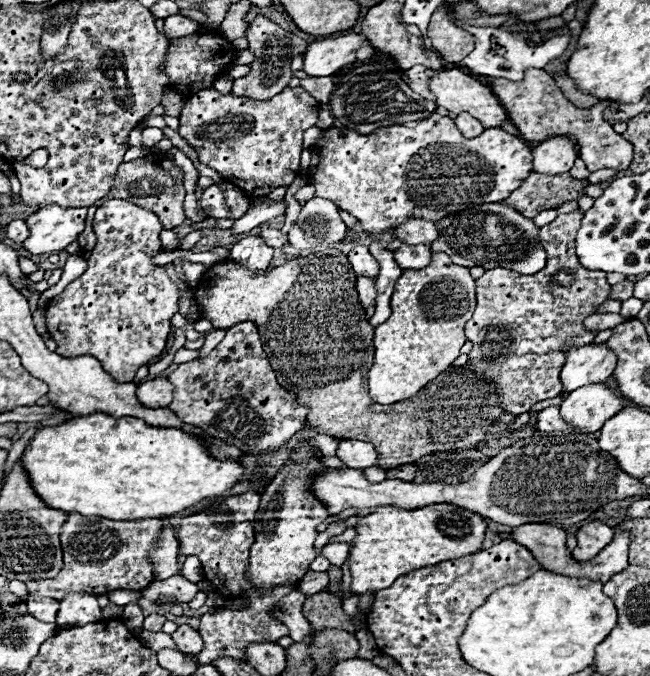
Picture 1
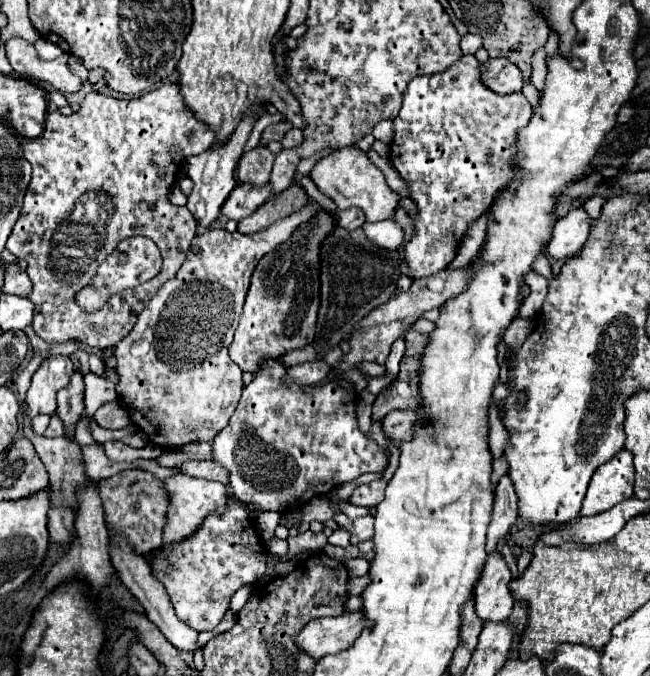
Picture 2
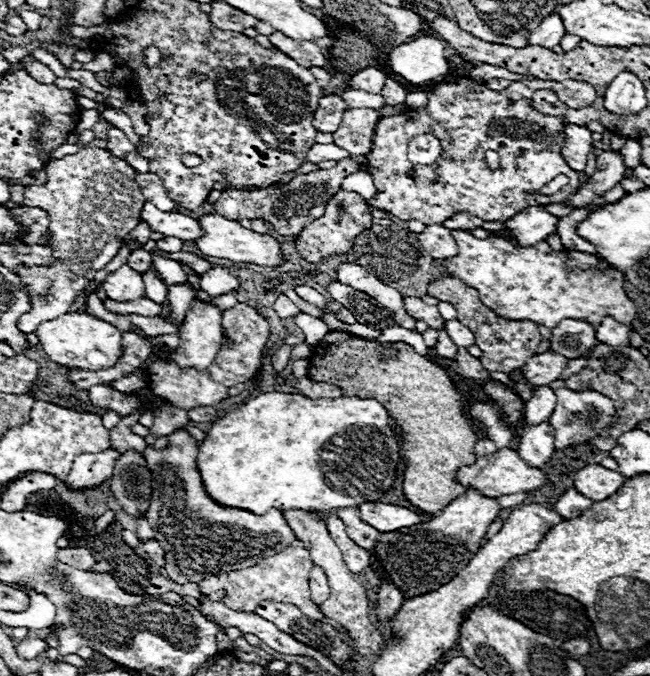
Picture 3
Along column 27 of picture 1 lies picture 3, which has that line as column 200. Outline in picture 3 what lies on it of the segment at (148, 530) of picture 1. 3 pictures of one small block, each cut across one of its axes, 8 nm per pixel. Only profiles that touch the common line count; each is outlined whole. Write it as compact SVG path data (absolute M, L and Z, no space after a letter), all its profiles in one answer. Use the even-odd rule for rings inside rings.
M294 540L294 544L290 544L288 548L284 548L282 552L260 560L256 566L252 568L244 568L238 572L230 572L230 574L220 574L220 576L208 576L208 580L200 582L200 588L204 594L212 594L214 590L224 590L224 604L228 608L234 608L234 612L254 612L254 606L258 606L260 600L271 600L274 602L289 603L302 613L315 620L322 619L322 612L310 598L309 574L310 568L314 566L310 552L302 546L300 540ZM274 560L282 560L280 564L274 564Z

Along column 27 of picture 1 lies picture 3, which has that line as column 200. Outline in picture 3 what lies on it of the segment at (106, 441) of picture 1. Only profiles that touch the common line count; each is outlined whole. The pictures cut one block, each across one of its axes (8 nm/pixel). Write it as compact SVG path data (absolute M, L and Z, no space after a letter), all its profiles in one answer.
M264 392L238 410L214 422L198 448L198 470L206 492L222 506L266 514L270 508L288 510L338 510L362 502L408 504L402 492L404 464L400 444L386 408L374 398L306 398L302 394Z

